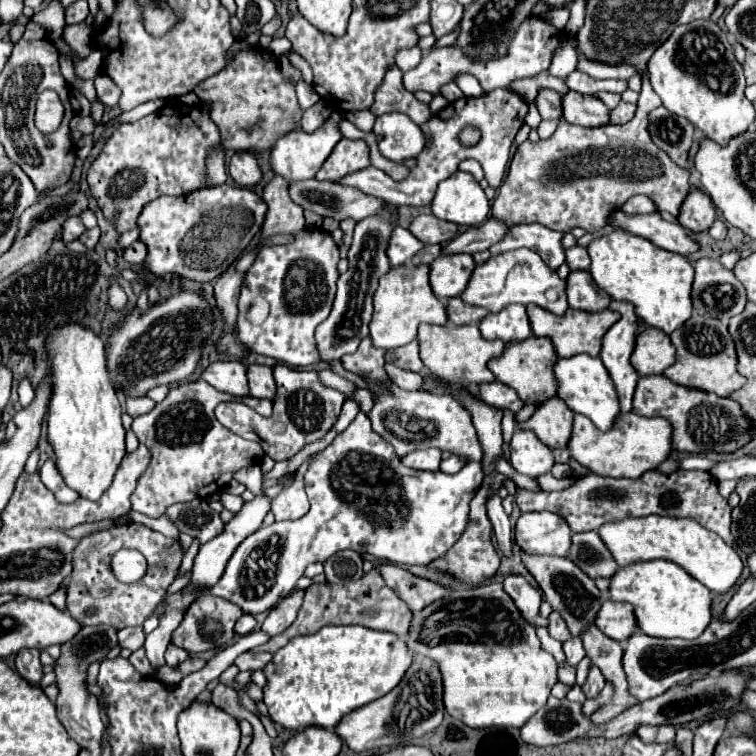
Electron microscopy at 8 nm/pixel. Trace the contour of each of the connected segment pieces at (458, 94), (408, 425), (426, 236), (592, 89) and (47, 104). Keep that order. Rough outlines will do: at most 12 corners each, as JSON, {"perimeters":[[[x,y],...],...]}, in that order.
{"perimeters":[[[453,81],[444,85],[440,93],[449,103],[456,101],[464,94]],[[380,393],[372,429],[402,459],[436,447],[482,461],[470,413],[450,393]],[[418,215],[408,229],[424,245],[446,243],[458,225]],[[572,71],[566,85],[572,91],[596,95],[600,91],[624,93],[626,81],[596,81]],[[42,91],[34,123],[48,135],[58,129],[64,107],[54,91]]]}

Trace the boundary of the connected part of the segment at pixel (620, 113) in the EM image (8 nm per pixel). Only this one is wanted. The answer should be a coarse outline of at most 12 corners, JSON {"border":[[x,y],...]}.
{"border":[[620,101],[610,113],[610,123],[634,119],[636,105]]}

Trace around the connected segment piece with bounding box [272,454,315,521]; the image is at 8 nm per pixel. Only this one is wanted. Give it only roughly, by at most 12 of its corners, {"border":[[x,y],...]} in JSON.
{"border":[[312,456],[296,477],[272,499],[276,521],[300,519],[308,513],[304,474]]}

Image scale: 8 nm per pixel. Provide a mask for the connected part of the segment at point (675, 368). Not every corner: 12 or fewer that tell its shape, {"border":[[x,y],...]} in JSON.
{"border":[[694,313],[672,335],[678,385],[728,395],[746,383],[720,319]]}

